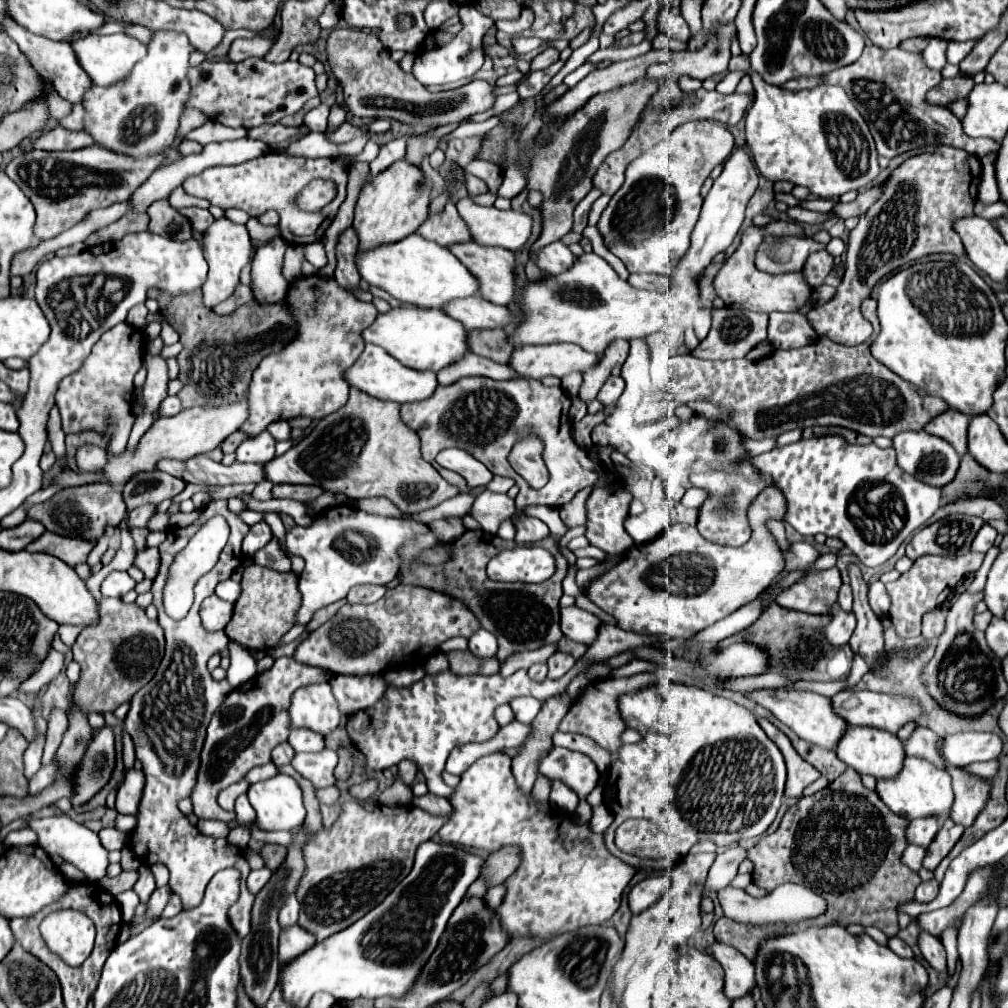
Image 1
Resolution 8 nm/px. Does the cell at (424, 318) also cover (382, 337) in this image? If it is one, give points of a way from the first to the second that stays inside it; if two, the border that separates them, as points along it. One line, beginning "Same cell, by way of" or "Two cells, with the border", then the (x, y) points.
Same cell, by way of (399, 335)

